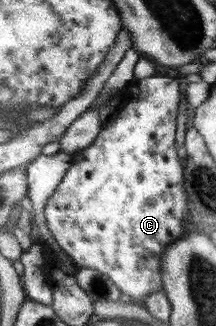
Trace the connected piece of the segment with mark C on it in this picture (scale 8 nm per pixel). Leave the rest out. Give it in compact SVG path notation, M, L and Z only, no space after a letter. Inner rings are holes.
M154 75L130 81L124 89L120 90L120 101L117 104L119 107L114 116L103 125L96 140L88 148L83 148L72 155L70 168L44 207L46 224L52 232L52 236L59 248L74 261L74 264L77 264L79 268L91 268L105 274L124 294L128 294L132 301L138 303L145 296L163 290L160 266L162 253L168 244L186 234L184 224L186 224L186 216L188 216L188 199L184 190L183 167L176 154L176 145L174 145L176 117L178 116L178 104L180 104L182 91L183 82L180 79L165 75Z

